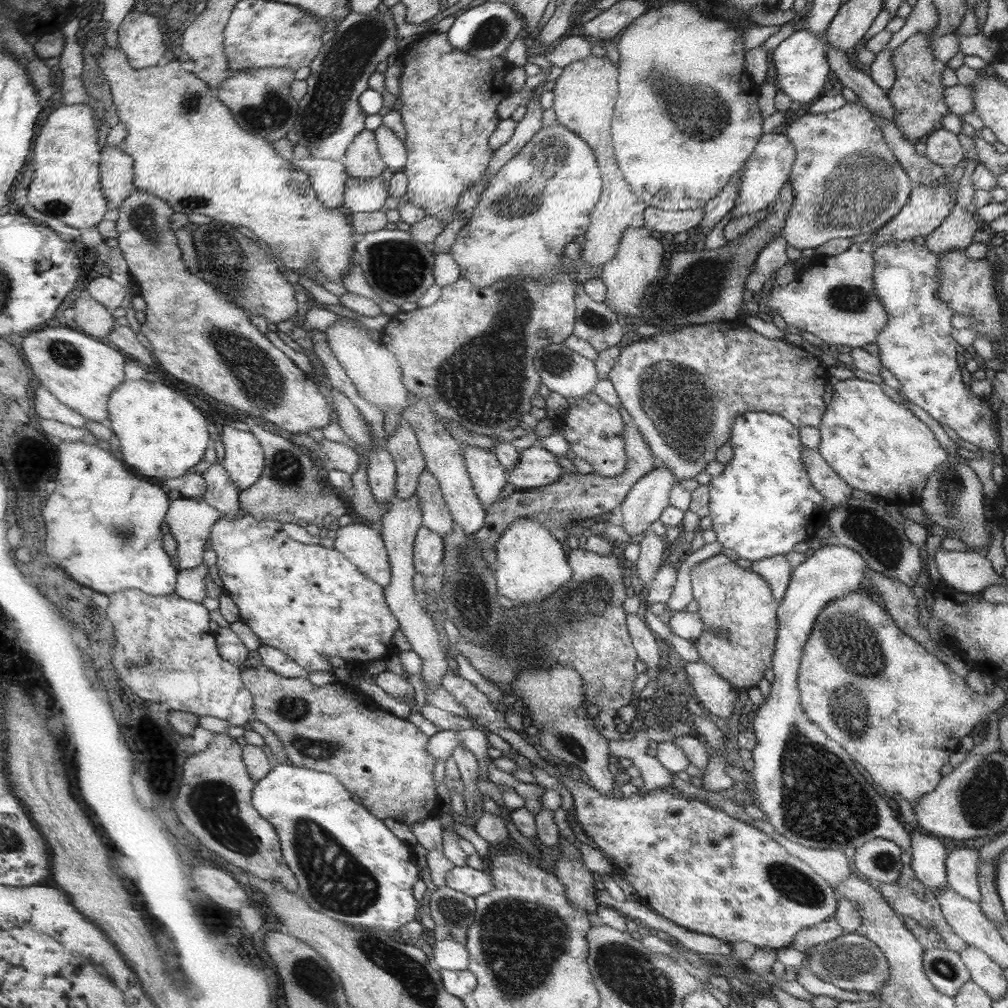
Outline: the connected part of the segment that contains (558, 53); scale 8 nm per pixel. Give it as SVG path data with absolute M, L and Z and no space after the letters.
M573 34L560 42L552 51L545 51L543 55L552 65L564 70L573 62L587 58L591 54L592 43L593 41L583 34Z

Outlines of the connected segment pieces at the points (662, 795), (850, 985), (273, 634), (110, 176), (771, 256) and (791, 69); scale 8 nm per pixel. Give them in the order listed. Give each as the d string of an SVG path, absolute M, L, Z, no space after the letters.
M450 670L445 675L442 686L455 698L460 705L467 708L470 715L472 715L472 718L478 724L484 725L485 728L490 732L493 732L503 738L515 751L517 751L518 754L525 757L531 764L534 764L541 770L545 770L547 774L551 774L555 780L565 785L565 789L572 796L576 811L576 818L578 823L582 826L584 832L589 836L590 839L594 841L597 846L599 846L599 848L601 848L601 850L604 851L605 854L611 856L615 864L615 871L620 874L621 877L625 879L627 883L629 883L629 885L631 885L633 892L635 892L635 895L637 895L638 902L643 906L650 908L653 910L653 912L659 914L659 916L669 920L669 922L673 922L679 925L681 928L686 928L687 930L692 930L693 932L698 932L699 934L708 934L713 938L717 937L723 942L748 942L757 949L763 947L778 949L791 946L793 938L797 936L798 930L809 928L810 926L828 921L829 919L833 918L833 914L837 909L838 900L834 889L827 884L826 880L820 878L818 874L815 874L815 871L811 870L811 867L807 863L804 863L802 859L795 858L795 855L791 855L782 846L779 846L779 843L775 842L770 836L767 836L763 834L763 832L759 832L759 830L744 824L744 822L735 820L735 818L730 818L727 816L727 814L725 814L725 812L721 812L721 810L717 809L711 803L694 797L667 794L667 792L660 791L659 789L648 791L647 794L643 794L643 796L635 794L628 798L627 796L616 798L599 794L599 792L594 790L594 788L588 782L575 782L571 780L570 777L563 775L558 766L550 766L543 761L543 758L539 756L539 752L535 750L535 746L531 746L529 742L525 742L525 740L521 738L519 731L514 729L506 721L503 712L501 712L501 710L497 710L497 708L493 706L491 703L492 700L474 682L463 678L459 674L452 674Z
M845 932L829 942L808 948L805 954L809 954L808 968L810 971L819 980L841 990L850 990L868 996L879 990L889 980L890 969L885 955L874 942L863 936L863 932Z
M235 514L223 515L213 525L210 547L218 556L216 565L222 586L238 604L244 623L260 636L262 644L281 650L307 672L332 672L329 658L333 656L360 667L369 660L400 654L393 644L400 622L387 602L386 589L367 578L341 551L301 544L289 538L281 522L261 520L253 514L238 518Z
M123 146L104 147L102 190L107 197L110 210L120 210L126 198L137 191L134 184L135 173L134 158L123 150Z
M782 233L771 238L757 253L754 262L755 270L747 276L744 288L759 293L764 282L769 280L773 282L775 273L788 262L785 248L787 244Z
M799 29L780 42L772 51L771 60L775 68L777 86L789 98L799 104L807 104L821 94L825 76L829 72L830 64L825 60L823 38L811 31Z

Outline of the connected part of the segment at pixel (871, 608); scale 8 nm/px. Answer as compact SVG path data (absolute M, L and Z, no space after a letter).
M867 588L828 600L819 609L802 648L796 679L801 706L814 723L831 739L835 738L855 762L871 772L869 778L881 786L889 798L905 799L911 806L917 806L919 799L938 787L939 768L951 752L958 752L959 740L989 712L1006 703L1005 692L998 687L989 696L967 688L963 678L903 634L898 625L891 622L889 613L867 596Z

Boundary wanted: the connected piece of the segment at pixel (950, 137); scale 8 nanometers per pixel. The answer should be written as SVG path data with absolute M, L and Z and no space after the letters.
M943 128L928 135L924 144L924 155L933 164L938 164L946 170L951 170L963 158L964 148L957 141L957 135Z

